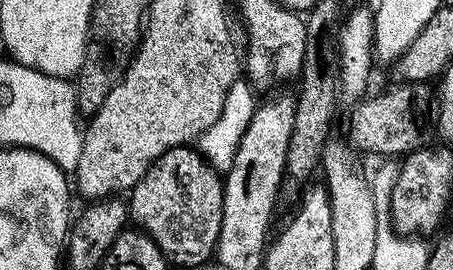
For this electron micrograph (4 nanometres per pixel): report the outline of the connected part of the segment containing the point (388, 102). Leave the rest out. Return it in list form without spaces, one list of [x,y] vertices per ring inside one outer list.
[[[397,87],[383,95],[373,95],[358,100],[352,107],[349,119],[348,142],[352,148],[367,153],[385,155],[381,157],[403,157],[416,150],[424,148],[431,135],[424,119],[419,116],[419,111],[409,97],[409,91],[405,87]]]

